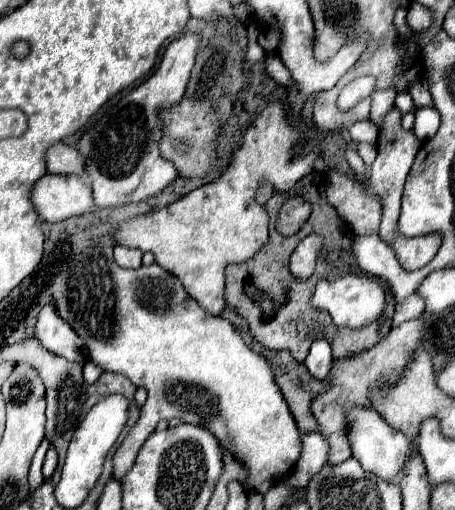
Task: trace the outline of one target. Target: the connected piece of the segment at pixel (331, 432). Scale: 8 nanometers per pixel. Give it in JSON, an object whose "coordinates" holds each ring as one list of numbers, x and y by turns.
{"coordinates":[[425,312,421,318,403,322,401,326,393,328,379,344,375,344,375,348,363,350,357,356,343,360,343,362,333,362,333,370,331,370,331,388,325,394,319,394,313,400,313,414,321,426,323,436,329,440,331,444,331,454,329,454,329,462,331,464,341,464,343,460,351,458,351,444,347,440,347,414,351,408,361,406,361,408,373,408,371,402,371,390,375,384,383,384,389,386,395,380,399,380,399,376,407,370,407,366,413,360,415,350,421,344,421,338,427,332,427,320,429,314]]}

